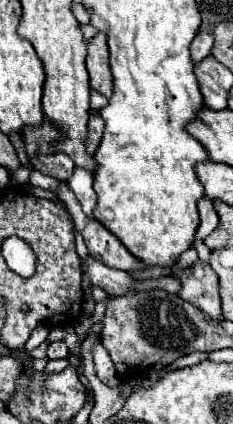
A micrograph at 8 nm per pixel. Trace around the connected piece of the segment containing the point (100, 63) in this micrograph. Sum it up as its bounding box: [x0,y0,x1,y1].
[86,32,112,98]

